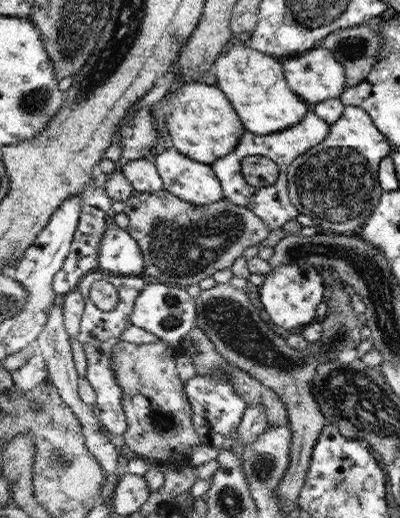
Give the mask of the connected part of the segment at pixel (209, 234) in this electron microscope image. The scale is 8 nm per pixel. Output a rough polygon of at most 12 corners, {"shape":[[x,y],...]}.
{"shape":[[135,190],[144,274],[179,288],[231,269],[268,225],[226,198]]}

